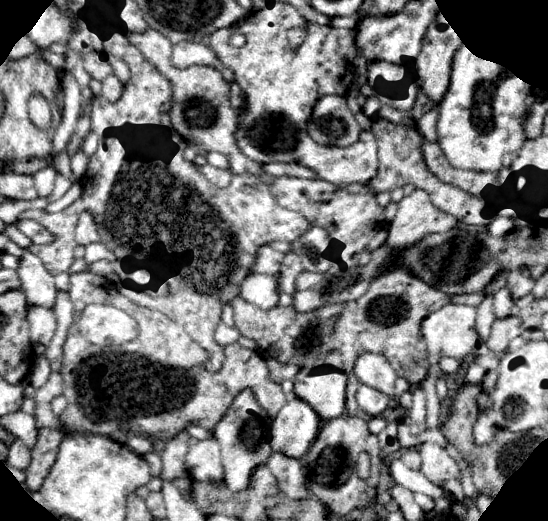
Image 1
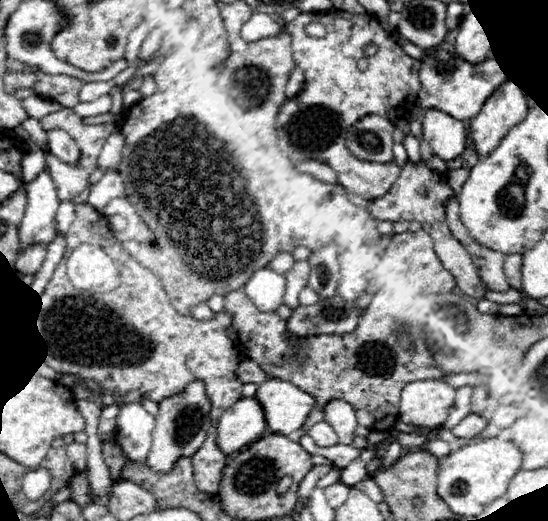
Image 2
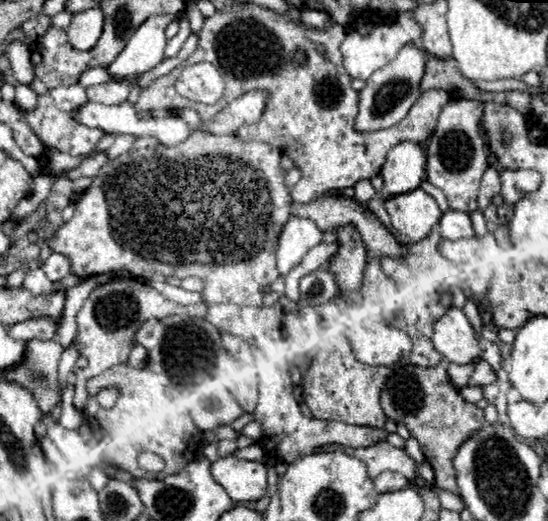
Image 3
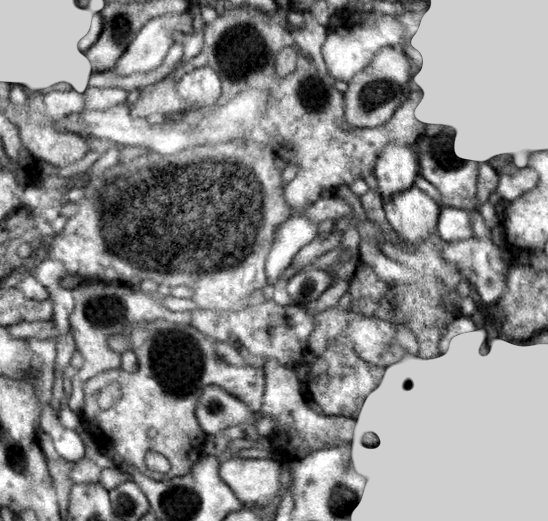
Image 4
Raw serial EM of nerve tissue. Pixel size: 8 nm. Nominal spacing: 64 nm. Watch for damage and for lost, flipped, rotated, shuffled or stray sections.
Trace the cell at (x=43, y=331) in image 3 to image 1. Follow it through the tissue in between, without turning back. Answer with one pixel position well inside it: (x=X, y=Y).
(x=133, y=19)

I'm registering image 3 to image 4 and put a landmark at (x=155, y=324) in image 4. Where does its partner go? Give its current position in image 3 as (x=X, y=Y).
(x=167, y=318)

